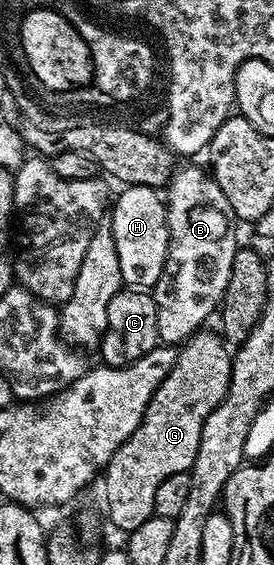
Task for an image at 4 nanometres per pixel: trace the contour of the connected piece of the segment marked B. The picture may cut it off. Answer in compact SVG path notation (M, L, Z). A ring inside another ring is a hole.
M200 166L173 169L166 187L166 209L168 255L151 295L158 308L160 342L179 347L207 323L204 321L211 314L213 317L217 313L226 284L230 284L230 268L234 268L238 241L233 223L228 223L226 196L205 167L204 170Z

